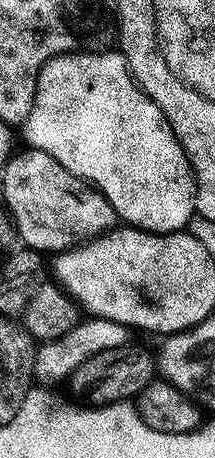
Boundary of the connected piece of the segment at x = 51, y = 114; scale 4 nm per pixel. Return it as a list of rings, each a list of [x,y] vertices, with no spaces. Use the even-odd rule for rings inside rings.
[[[87,50],[84,52],[66,52],[62,56],[49,60],[38,72],[34,105],[30,111],[30,116],[21,124],[20,132],[26,135],[27,141],[25,143],[29,147],[39,148],[48,154],[52,154],[52,158],[56,158],[56,162],[60,162],[60,166],[64,166],[69,172],[76,174],[80,179],[94,185],[98,191],[102,192],[104,198],[108,198],[115,217],[123,225],[131,228],[142,228],[146,232],[160,233],[181,232],[189,225],[194,212],[194,189],[196,187],[194,170],[190,166],[190,160],[182,148],[182,143],[176,138],[174,128],[166,121],[166,115],[160,110],[160,106],[156,106],[156,102],[152,102],[152,98],[148,98],[148,94],[144,94],[144,90],[135,82],[121,51]]]

